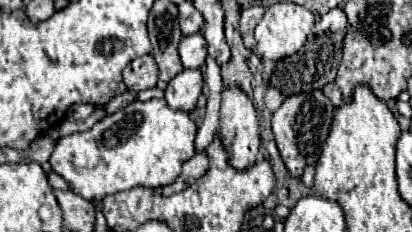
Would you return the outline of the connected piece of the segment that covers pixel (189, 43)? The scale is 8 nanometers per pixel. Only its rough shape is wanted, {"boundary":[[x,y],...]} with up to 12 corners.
{"boundary":[[201,34],[183,36],[179,56],[183,68],[201,68],[207,42]]}

